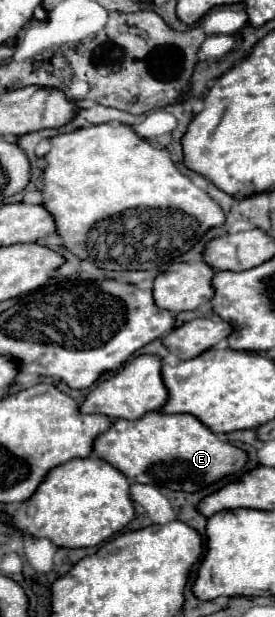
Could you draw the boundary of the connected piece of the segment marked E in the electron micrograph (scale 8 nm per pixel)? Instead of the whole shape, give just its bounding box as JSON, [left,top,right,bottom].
[93,411,247,493]

